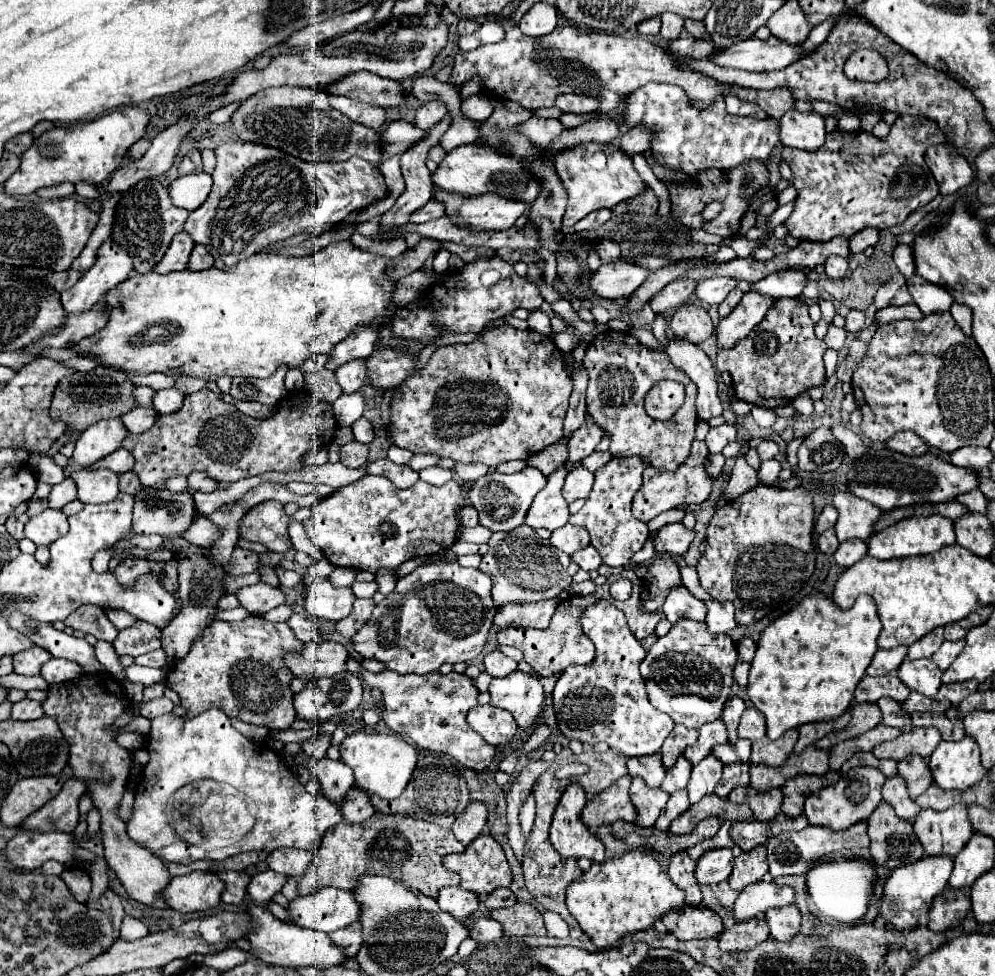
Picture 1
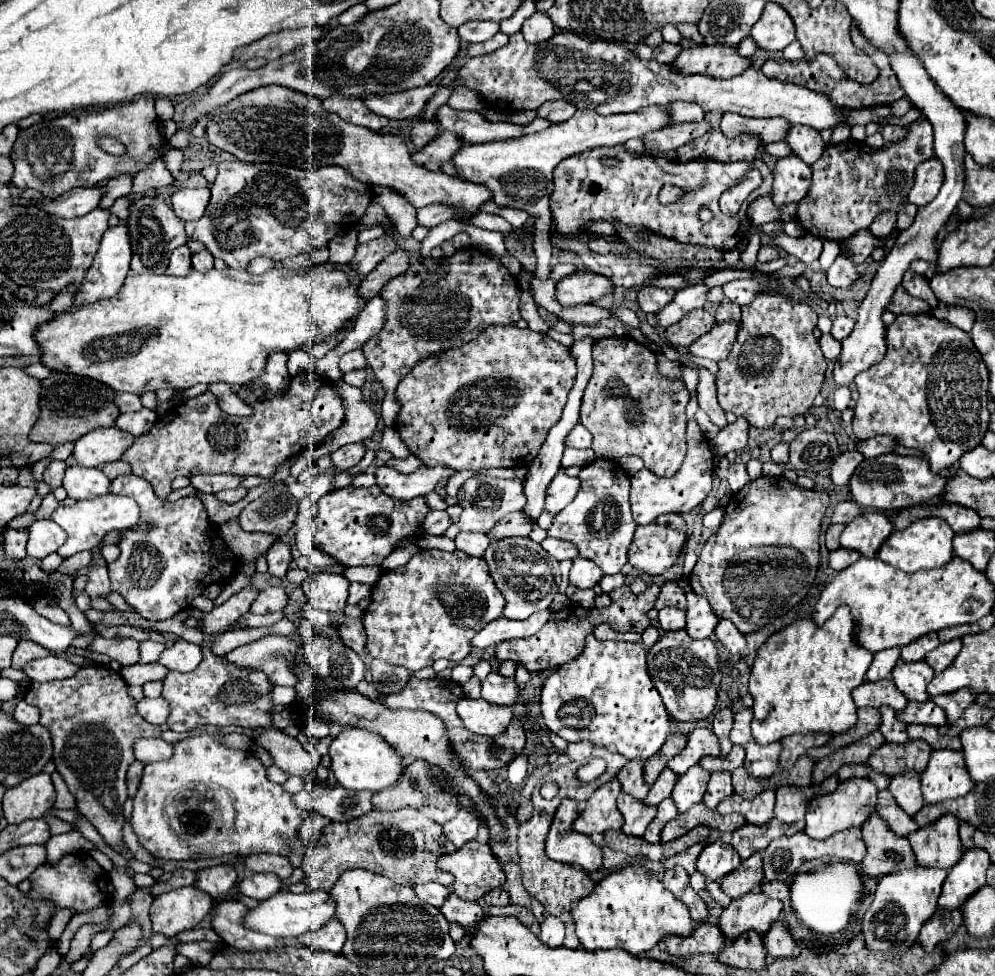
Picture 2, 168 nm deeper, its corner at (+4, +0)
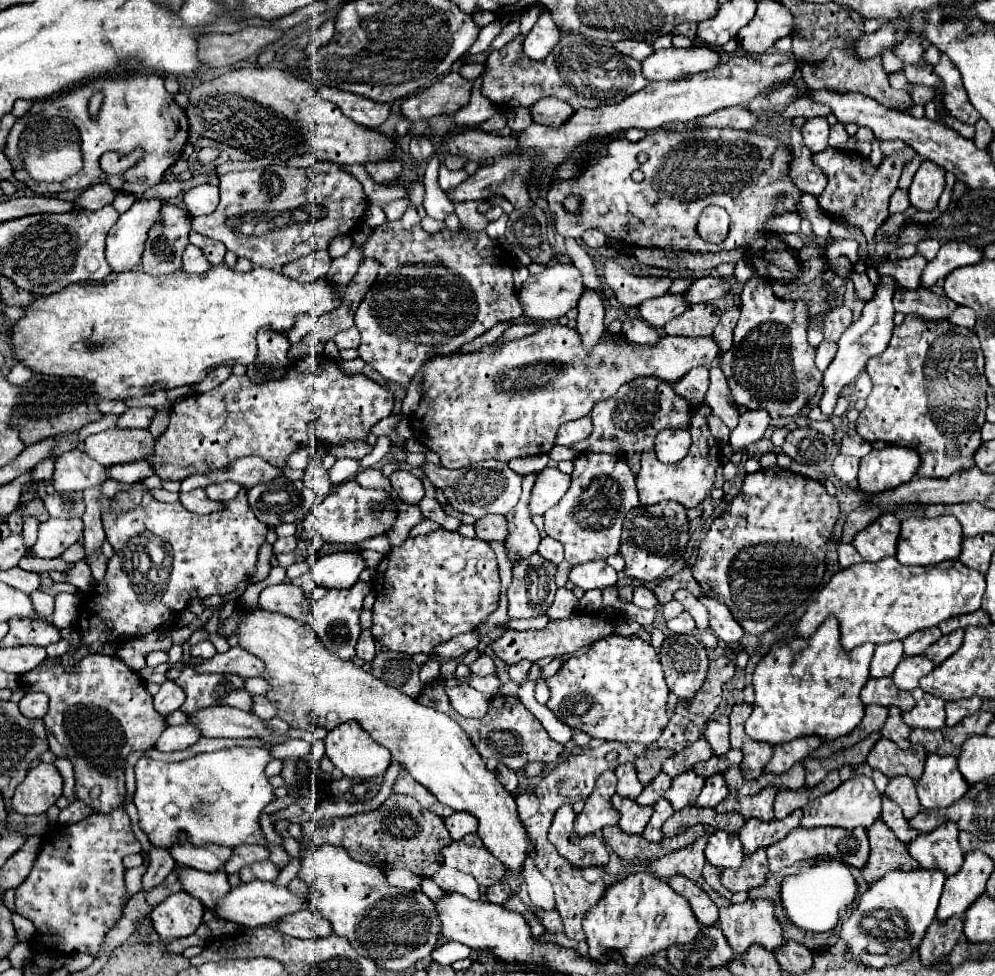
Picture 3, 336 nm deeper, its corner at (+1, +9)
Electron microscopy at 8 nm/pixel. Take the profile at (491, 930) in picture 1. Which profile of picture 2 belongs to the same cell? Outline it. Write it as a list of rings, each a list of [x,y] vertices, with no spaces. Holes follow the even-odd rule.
[[[454,893],[448,895],[448,901],[444,901],[444,905],[440,907],[440,911],[442,911],[442,915],[448,921],[456,921],[464,929],[474,929],[476,923],[484,917],[484,911],[482,911],[480,903],[464,901],[464,899],[456,897]]]

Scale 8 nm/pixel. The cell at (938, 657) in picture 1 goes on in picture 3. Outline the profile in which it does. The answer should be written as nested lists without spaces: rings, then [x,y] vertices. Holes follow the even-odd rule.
[[[955,630],[947,636],[941,636],[935,644],[931,644],[931,648],[927,648],[925,656],[935,664],[943,664],[951,654],[955,654],[959,650],[959,646],[963,644],[963,630]]]

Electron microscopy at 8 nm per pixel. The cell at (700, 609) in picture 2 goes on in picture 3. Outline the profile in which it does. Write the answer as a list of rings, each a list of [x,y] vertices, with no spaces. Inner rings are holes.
[[[681,612],[675,620],[669,620],[669,622],[667,622],[667,628],[669,628],[673,634],[691,634],[691,632],[697,630],[695,620],[691,618],[689,612]]]

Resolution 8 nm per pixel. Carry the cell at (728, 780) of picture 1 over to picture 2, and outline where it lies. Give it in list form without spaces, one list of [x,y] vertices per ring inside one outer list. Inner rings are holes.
[[[712,773],[708,781],[708,789],[704,793],[704,805],[708,809],[716,809],[716,805],[732,795],[732,783],[730,783],[730,773]]]

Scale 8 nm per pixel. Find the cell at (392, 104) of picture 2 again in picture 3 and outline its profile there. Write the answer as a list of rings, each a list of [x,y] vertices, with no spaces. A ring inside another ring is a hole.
[[[449,72],[427,90],[403,98],[401,114],[411,122],[437,114],[453,114],[457,112],[457,108],[469,102],[469,94],[471,82],[465,80],[459,72]]]

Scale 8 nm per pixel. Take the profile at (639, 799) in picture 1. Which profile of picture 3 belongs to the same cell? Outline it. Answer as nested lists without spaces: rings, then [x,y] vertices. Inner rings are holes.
[[[619,794],[611,798],[611,804],[621,814],[619,826],[623,828],[623,832],[629,832],[629,834],[641,834],[653,814],[653,806],[639,806],[635,800],[623,798]]]

